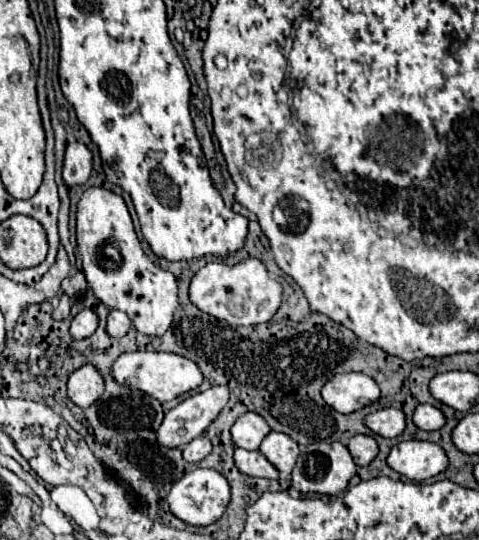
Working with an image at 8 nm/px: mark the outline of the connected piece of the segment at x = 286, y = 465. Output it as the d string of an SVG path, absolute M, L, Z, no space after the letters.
M271 431L263 439L259 451L267 457L269 463L273 463L277 467L279 473L285 473L285 475L291 473L291 469L293 469L293 465L297 461L297 455L299 455L297 443L289 435L275 433L275 431Z

